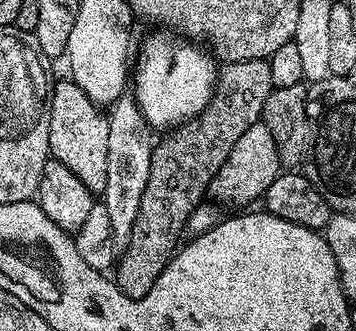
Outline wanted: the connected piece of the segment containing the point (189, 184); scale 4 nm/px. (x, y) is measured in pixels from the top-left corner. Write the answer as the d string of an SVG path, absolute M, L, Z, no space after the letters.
M234 59L219 70L214 96L198 118L173 128L167 139L159 138L155 142L151 172L140 199L140 211L132 226L131 239L116 259L116 282L127 295L146 295L148 289L156 285L156 277L164 273L170 256L183 238L181 235L186 231L189 215L207 198L210 183L220 165L228 161L232 145L236 145L236 140L252 124L261 120L266 98L273 87L267 60Z

